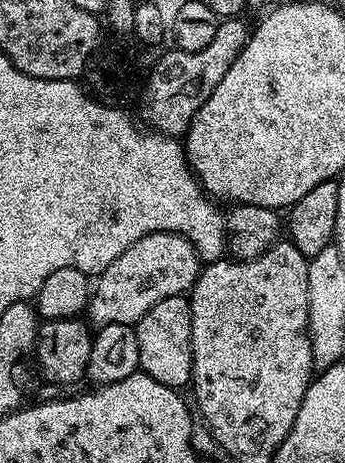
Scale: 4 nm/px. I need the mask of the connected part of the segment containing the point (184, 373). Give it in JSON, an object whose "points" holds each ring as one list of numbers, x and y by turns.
{"points":[[181,295,154,303,134,326,138,335,140,369,166,387,180,391,192,379,192,316,188,297]]}

